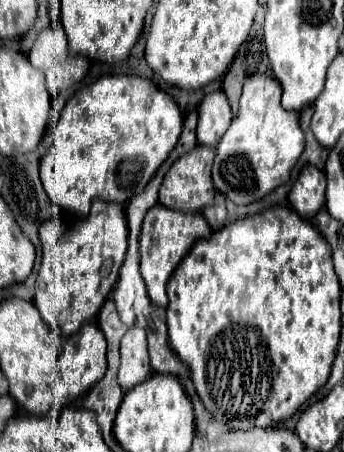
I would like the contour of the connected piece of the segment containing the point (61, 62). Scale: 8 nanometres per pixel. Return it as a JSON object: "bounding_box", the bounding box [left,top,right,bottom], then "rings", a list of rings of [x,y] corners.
{"bounding_box":[29,27,89,91],"rings":[[[63,27],[45,29],[35,41],[29,61],[35,69],[45,73],[49,91],[63,91],[79,83],[89,71],[89,59],[69,57],[67,35]]]}

